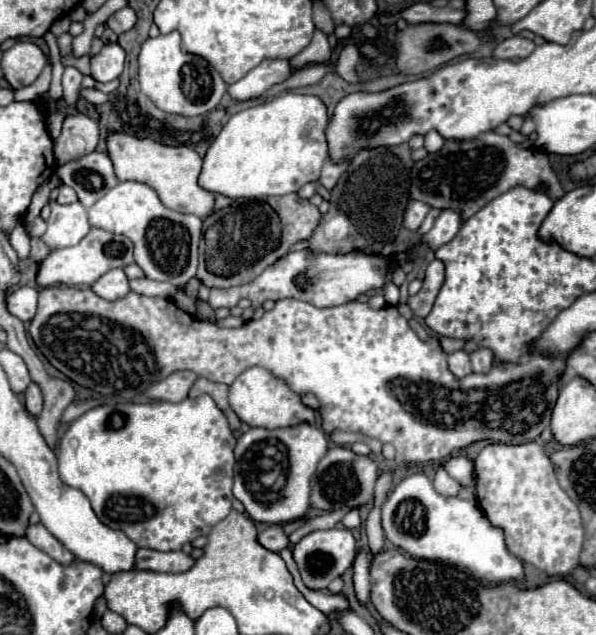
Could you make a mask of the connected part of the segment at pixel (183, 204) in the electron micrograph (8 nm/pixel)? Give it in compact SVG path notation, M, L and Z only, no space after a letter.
M111 134L107 138L109 158L113 160L115 174L119 180L135 180L151 186L161 198L163 206L183 214L195 214L205 220L213 212L215 194L201 188L197 178L201 174L203 158L189 146L165 146L151 138L137 138L133 134Z

